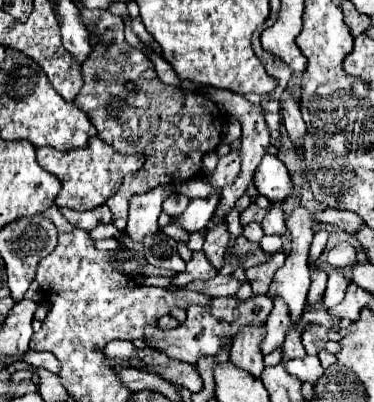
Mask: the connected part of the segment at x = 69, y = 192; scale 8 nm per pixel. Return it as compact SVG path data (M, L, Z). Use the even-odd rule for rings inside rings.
M93 136L93 138L89 138L89 144L85 148L71 150L71 152L59 152L51 146L43 146L37 150L37 162L47 172L55 174L61 180L61 192L57 194L55 204L61 208L85 212L85 210L93 210L93 208L105 204L107 198L119 190L119 186L127 174L141 170L143 154L133 154L133 156L119 154L109 144L105 144L101 138Z

